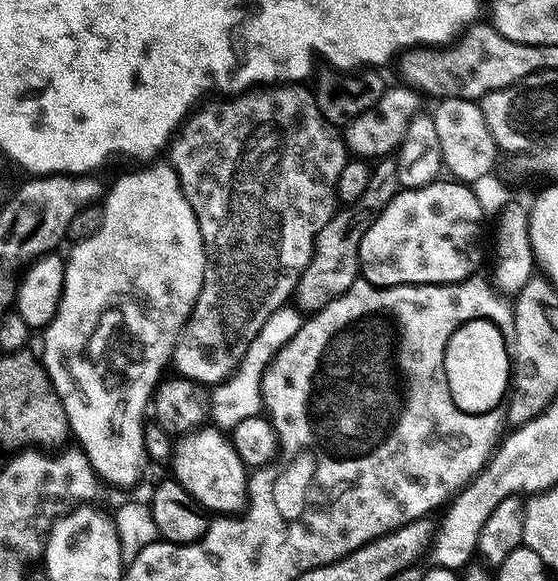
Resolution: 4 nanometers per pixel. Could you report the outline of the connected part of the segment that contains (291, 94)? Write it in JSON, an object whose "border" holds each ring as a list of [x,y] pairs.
{"border":[[[298,82],[286,85],[260,85],[242,93],[232,94],[230,97],[215,97],[207,102],[204,102],[198,109],[192,110],[191,114],[183,120],[177,134],[169,144],[171,168],[179,175],[179,183],[183,186],[185,197],[197,217],[197,225],[201,229],[203,238],[203,248],[207,254],[201,293],[193,305],[191,316],[187,318],[187,323],[183,326],[183,332],[179,334],[179,339],[175,342],[173,367],[179,370],[176,372],[184,379],[192,379],[194,383],[214,385],[223,382],[234,373],[240,361],[245,357],[253,337],[261,333],[261,325],[265,325],[265,321],[269,321],[269,317],[273,317],[273,313],[277,313],[277,309],[285,306],[294,296],[295,286],[305,265],[309,265],[309,261],[315,255],[317,233],[325,229],[325,225],[333,218],[337,210],[335,197],[337,177],[341,177],[341,169],[345,169],[349,161],[349,152],[340,128],[332,125],[325,118],[317,105],[314,94],[310,90],[306,91]]]}

